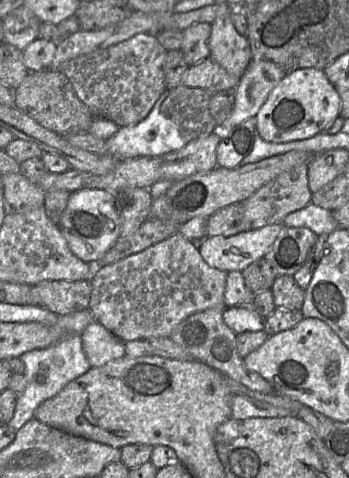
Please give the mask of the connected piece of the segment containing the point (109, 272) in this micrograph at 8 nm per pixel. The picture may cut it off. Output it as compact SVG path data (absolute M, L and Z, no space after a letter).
M180 232L96 271L91 279L89 310L112 335L123 342L167 337L175 327L194 313L210 308L225 307L227 272L209 266L192 241Z

